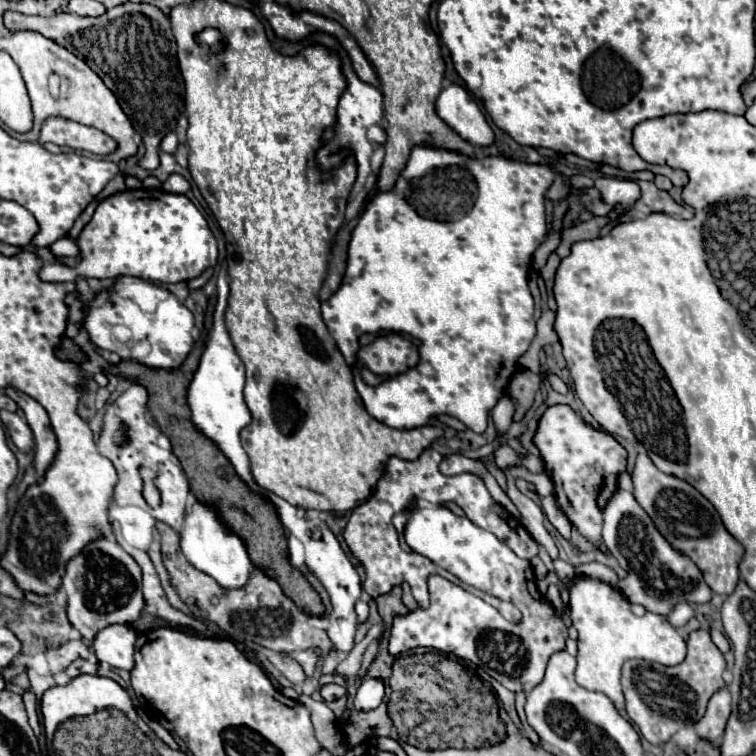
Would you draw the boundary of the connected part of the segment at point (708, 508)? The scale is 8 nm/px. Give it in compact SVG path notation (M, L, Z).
M639 451L635 467L631 471L631 479L635 499L655 521L655 527L659 529L659 533L663 533L669 545L687 555L701 569L711 593L731 595L739 581L739 561L743 557L743 545L735 541L735 537L723 527L715 507L687 481L661 473L647 457L647 451Z

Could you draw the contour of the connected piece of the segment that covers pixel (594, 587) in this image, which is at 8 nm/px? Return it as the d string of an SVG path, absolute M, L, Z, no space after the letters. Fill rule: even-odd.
M581 579L569 591L569 599L571 621L579 631L575 681L585 689L605 693L625 717L625 699L621 693L623 663L627 659L645 659L667 667L679 665L685 659L685 641L663 615L649 611L643 617L633 615L631 603L625 599L625 595L617 587L603 581Z

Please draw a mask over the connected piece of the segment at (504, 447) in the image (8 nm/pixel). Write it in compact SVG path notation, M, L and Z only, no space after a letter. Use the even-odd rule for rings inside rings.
M499 443L495 447L495 451L493 451L493 457L495 457L495 465L499 469L505 469L505 467L517 463L517 455L515 455L515 451L507 443Z

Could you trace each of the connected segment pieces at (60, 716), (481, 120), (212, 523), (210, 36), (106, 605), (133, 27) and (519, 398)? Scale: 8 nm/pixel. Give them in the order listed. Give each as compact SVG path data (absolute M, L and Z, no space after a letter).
M79 675L75 679L71 679L67 685L63 687L51 687L43 694L40 701L40 710L43 718L43 727L47 740L52 740L57 727L67 721L69 717L77 717L77 715L91 715L99 709L119 709L125 715L127 713L135 713L133 703L129 699L129 695L125 693L123 687L119 687L113 679L107 677L97 677L97 675Z
M459 85L445 87L437 99L437 115L467 143L487 147L495 135L473 97Z
M195 503L187 513L185 529L181 535L181 551L197 571L203 571L209 577L213 577L223 589L241 589L243 585L247 585L251 577L253 565L249 561L243 541L235 533L227 531L227 527L219 521L211 505Z
M205 29L205 31L201 31L199 39L201 39L201 43L205 43L205 45L209 45L213 49L217 49L217 47L223 45L223 37L221 37L221 33L217 29Z
M99 537L99 541L91 541L91 545L87 545L87 549L83 549L83 553L79 553L79 557L73 557L67 563L67 573L63 575L63 587L67 591L67 617L69 617L71 625L75 629L79 629L79 633L83 635L87 645L91 645L97 631L105 629L107 625L133 623L139 617L141 609L145 607L145 601L141 597L139 565L119 547L117 541L113 541L109 537Z
M123 3L107 9L99 17L81 17L73 13L57 13L53 17L35 17L15 11L5 13L5 27L11 31L39 31L57 41L75 55L81 55L89 67L115 93L121 109L131 119L135 131L143 137L147 153L139 159L139 167L153 171L159 167L157 149L161 139L175 129L177 117L183 113L183 75L177 61L177 45L171 33L169 17L143 3Z
M517 371L509 383L509 397L515 401L515 421L521 421L525 417L525 413L529 411L529 407L533 405L537 387L539 387L541 379L537 373L531 371Z

